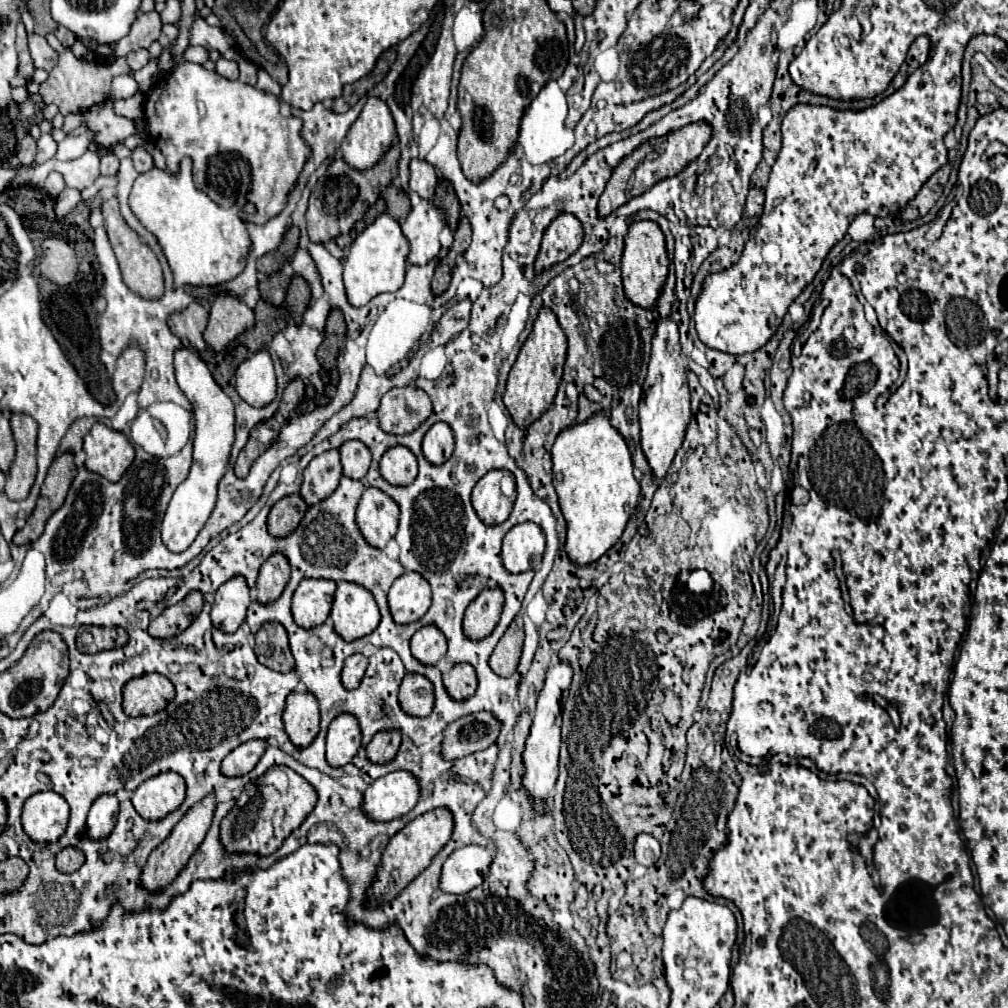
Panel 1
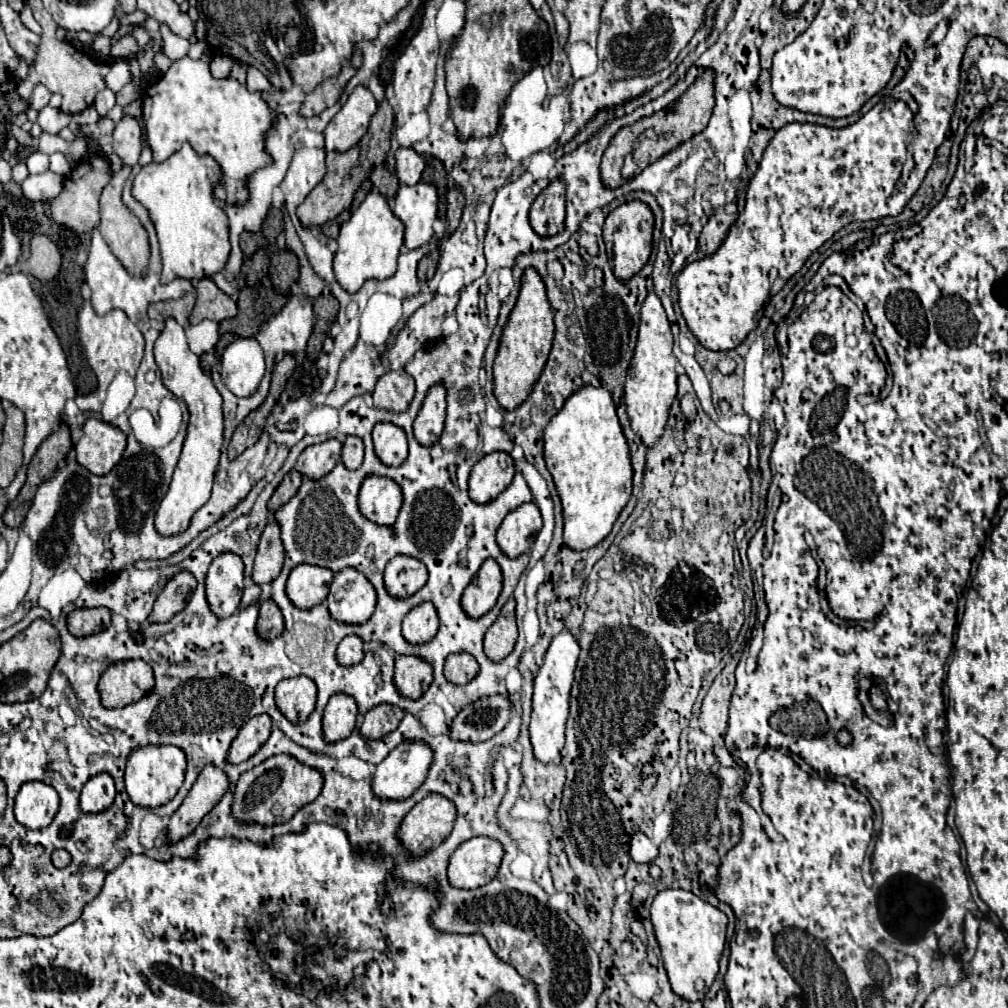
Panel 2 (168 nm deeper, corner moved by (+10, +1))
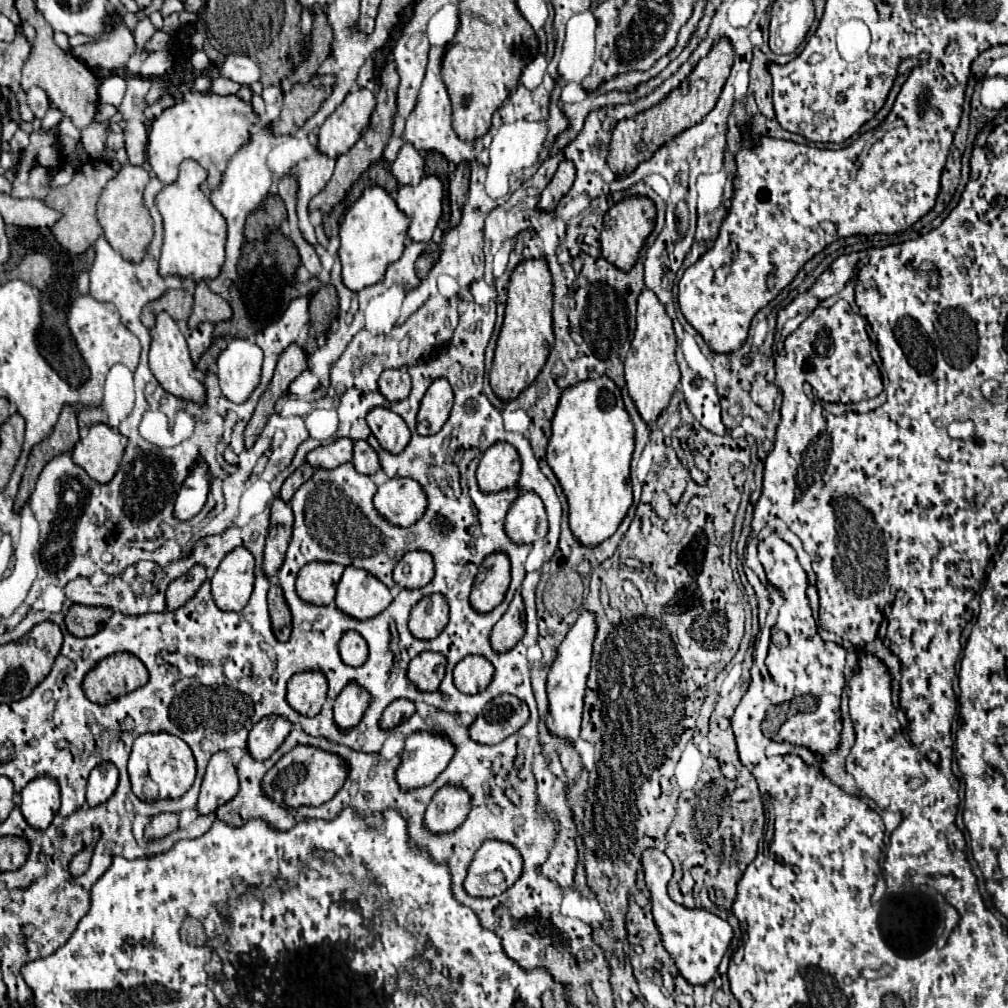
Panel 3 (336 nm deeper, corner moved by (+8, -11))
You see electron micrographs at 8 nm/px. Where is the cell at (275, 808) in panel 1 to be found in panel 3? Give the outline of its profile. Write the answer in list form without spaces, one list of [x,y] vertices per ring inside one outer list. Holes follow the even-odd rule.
[[[298,745],[286,753],[262,779],[262,793],[284,809],[298,809],[302,805],[318,807],[334,797],[346,779],[346,765],[340,757],[324,753],[314,747]]]

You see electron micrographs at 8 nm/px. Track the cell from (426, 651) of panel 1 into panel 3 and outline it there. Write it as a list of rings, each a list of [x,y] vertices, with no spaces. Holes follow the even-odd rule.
[[[438,595],[424,597],[410,613],[410,633],[422,641],[438,637],[446,623],[448,623],[446,601],[442,601],[442,597]]]

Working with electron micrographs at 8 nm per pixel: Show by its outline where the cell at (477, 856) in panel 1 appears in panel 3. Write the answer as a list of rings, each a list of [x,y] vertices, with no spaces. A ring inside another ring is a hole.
[[[484,841],[474,853],[464,879],[464,889],[470,897],[494,897],[504,893],[522,873],[522,857],[502,841]]]

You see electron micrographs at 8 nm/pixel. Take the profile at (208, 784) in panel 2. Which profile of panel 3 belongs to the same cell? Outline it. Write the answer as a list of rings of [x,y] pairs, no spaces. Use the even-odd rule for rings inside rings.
[[[216,753],[204,773],[200,797],[196,803],[198,815],[210,815],[220,805],[228,803],[238,793],[236,769],[230,765],[226,753]]]

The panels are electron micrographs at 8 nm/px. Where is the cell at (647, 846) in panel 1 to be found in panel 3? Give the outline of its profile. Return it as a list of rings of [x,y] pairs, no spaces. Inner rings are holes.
[[[646,849],[642,853],[642,867],[646,875],[646,885],[652,893],[652,913],[654,913],[654,923],[660,931],[662,945],[674,959],[680,975],[690,983],[690,985],[706,985],[710,983],[716,973],[722,955],[726,953],[730,939],[732,939],[732,927],[720,919],[718,915],[706,911],[706,909],[686,909],[678,903],[674,903],[668,893],[666,893],[666,883],[672,877],[672,863],[670,859],[658,851],[658,849]]]

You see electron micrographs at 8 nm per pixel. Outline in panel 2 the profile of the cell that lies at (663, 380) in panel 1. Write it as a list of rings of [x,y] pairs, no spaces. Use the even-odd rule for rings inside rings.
[[[648,293],[648,297],[642,303],[640,311],[640,329],[638,329],[638,341],[634,347],[634,355],[628,367],[628,377],[624,383],[624,401],[626,411],[632,423],[632,429],[638,433],[638,437],[652,447],[656,439],[662,435],[666,421],[668,421],[668,409],[676,397],[676,357],[672,353],[672,333],[670,323],[666,319],[664,307],[656,293]]]

